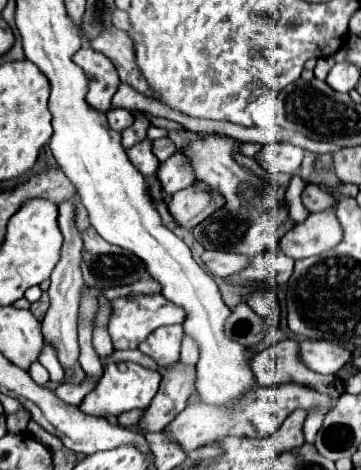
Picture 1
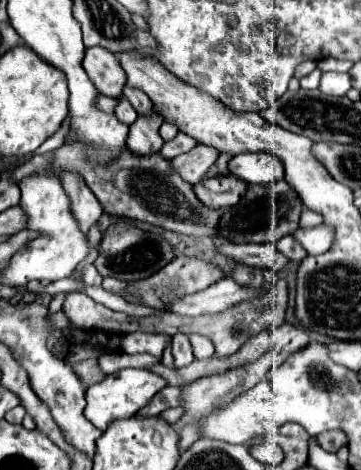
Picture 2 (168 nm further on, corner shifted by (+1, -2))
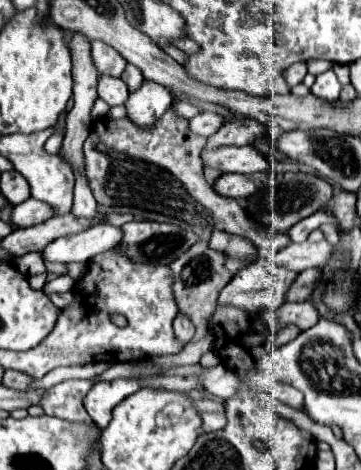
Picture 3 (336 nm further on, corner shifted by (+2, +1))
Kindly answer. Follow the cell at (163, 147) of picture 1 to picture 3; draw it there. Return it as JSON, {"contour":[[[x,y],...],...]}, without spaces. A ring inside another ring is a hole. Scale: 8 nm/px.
{"contour":[[[201,112],[201,114],[197,114],[197,116],[193,116],[193,118],[189,120],[189,126],[191,126],[191,130],[193,130],[195,134],[209,138],[211,134],[215,134],[215,132],[223,126],[223,122],[225,122],[225,118],[223,118],[221,114]]]}

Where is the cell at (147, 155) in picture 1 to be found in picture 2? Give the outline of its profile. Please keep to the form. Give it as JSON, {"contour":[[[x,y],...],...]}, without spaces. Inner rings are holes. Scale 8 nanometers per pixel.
{"contour":[[[156,115],[156,119],[140,119],[130,125],[130,133],[126,139],[126,145],[130,149],[130,153],[134,153],[136,157],[148,157],[160,151],[162,147],[162,137],[158,135],[158,127],[162,125],[164,119],[160,119],[160,115]]]}

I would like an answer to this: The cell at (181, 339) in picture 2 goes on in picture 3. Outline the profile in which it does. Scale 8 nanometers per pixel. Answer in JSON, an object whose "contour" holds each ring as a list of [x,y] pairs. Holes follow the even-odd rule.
{"contour":[[[179,312],[177,318],[173,320],[173,330],[175,330],[177,340],[181,340],[181,342],[187,344],[193,338],[193,334],[195,334],[195,324],[189,320],[189,316],[185,316],[183,312]]]}

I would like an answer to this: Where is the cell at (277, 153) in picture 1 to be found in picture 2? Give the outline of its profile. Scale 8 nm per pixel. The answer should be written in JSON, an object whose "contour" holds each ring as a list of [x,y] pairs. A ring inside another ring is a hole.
{"contour":[[[242,153],[230,159],[228,169],[246,183],[268,185],[284,179],[284,163],[272,153]]]}

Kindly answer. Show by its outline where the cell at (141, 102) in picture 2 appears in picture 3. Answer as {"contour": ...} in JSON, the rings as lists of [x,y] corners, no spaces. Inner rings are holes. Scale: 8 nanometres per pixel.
{"contour":[[[127,64],[127,68],[125,68],[125,72],[121,74],[121,78],[123,78],[123,82],[129,86],[129,90],[139,88],[139,84],[143,82],[143,74],[141,74],[139,68],[135,68],[133,64]]]}

